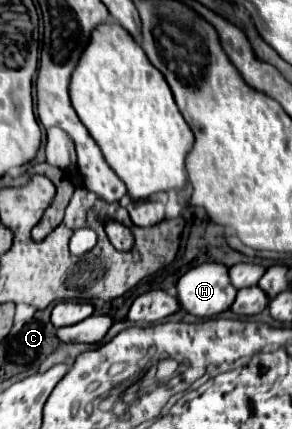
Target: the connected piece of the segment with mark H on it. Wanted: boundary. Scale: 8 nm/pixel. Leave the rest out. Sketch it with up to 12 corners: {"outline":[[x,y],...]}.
{"outline":[[202,263],[180,277],[176,299],[196,317],[230,309],[228,267]]}

